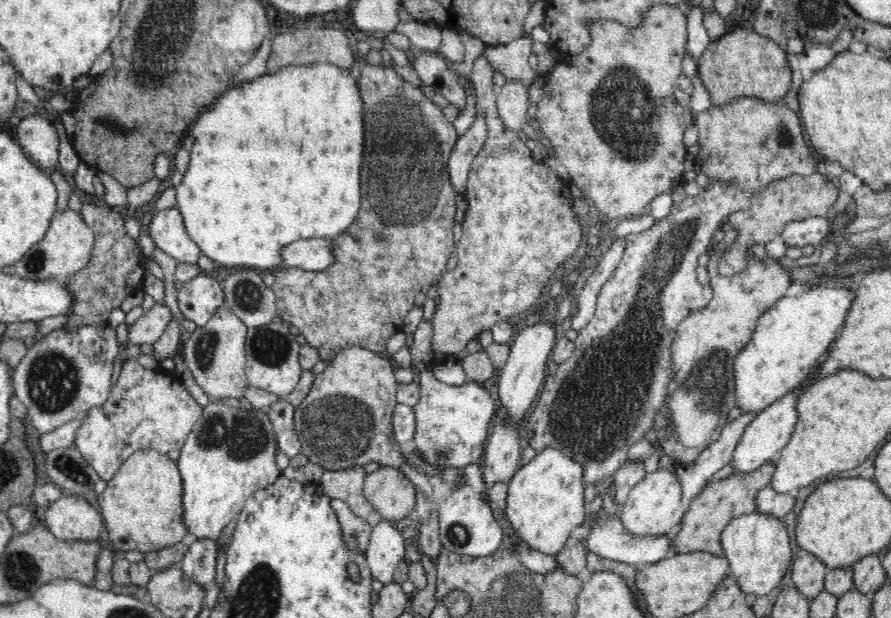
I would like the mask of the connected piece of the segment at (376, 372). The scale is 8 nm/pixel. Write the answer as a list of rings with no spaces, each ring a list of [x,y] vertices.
[[[348,347],[342,349],[335,357],[327,362],[324,370],[315,375],[314,382],[305,396],[305,399],[294,411],[294,428],[300,443],[302,453],[309,455],[308,461],[320,465],[325,471],[340,471],[355,465],[367,465],[380,463],[382,467],[398,467],[410,483],[416,489],[415,519],[419,523],[417,542],[420,545],[419,552],[430,555],[430,561],[434,563],[442,548],[439,537],[438,504],[434,501],[432,484],[425,474],[417,472],[411,466],[401,452],[398,444],[395,444],[393,435],[392,415],[397,403],[397,382],[394,377],[394,362],[386,353],[372,352],[362,347]]]

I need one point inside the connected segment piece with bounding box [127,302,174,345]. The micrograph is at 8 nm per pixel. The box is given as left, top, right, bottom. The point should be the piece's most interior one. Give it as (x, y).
(146, 330)

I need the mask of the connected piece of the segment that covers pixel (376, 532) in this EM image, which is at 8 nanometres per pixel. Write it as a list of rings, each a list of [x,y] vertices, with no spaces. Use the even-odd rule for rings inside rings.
[[[390,521],[380,522],[373,527],[368,548],[365,550],[365,558],[371,575],[381,583],[392,583],[394,570],[403,559],[406,552],[404,536]]]

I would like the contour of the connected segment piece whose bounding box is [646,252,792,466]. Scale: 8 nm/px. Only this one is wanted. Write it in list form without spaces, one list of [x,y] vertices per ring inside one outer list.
[[[724,252],[709,254],[706,265],[710,277],[709,285],[713,290],[712,298],[704,308],[692,311],[677,324],[671,344],[672,376],[667,384],[667,399],[664,400],[663,410],[658,412],[653,427],[646,434],[656,450],[664,451],[679,466],[692,465],[704,449],[712,444],[712,440],[720,440],[721,428],[724,428],[725,421],[728,420],[728,412],[736,405],[735,381],[732,378],[733,360],[752,338],[760,315],[779,298],[788,294],[792,284],[790,272],[779,259],[767,256],[760,260],[753,254],[748,256],[742,272],[729,277],[716,275],[722,254]]]

